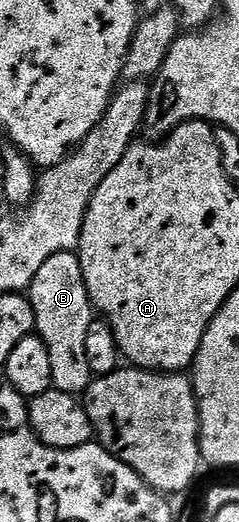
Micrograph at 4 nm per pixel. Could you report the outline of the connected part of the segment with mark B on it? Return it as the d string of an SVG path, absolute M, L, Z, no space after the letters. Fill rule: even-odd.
M64 251L48 257L29 285L28 298L33 307L35 332L48 346L51 386L72 396L83 394L94 379L85 353L88 326L94 322L94 306L77 252Z

